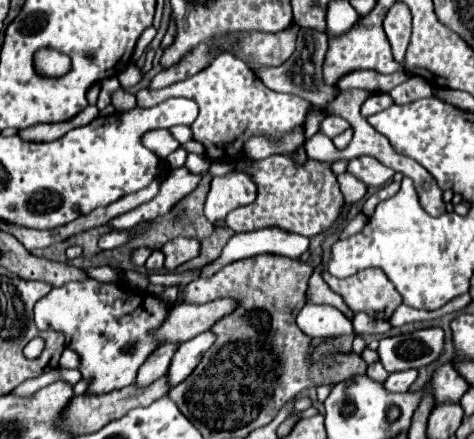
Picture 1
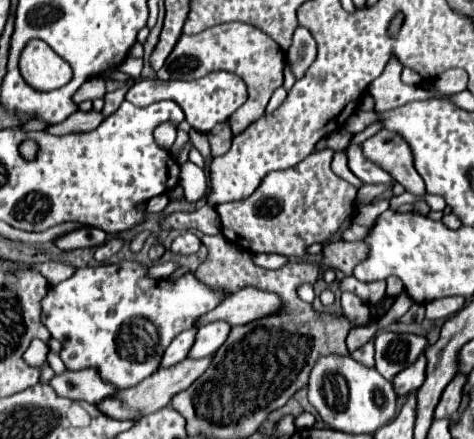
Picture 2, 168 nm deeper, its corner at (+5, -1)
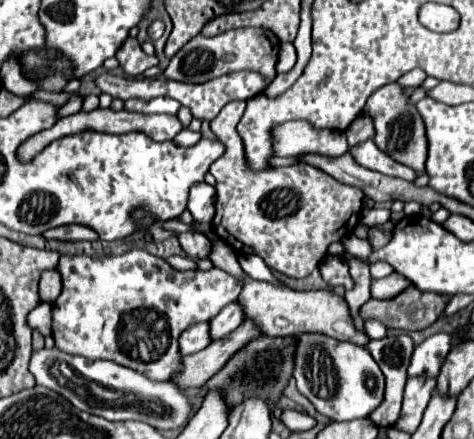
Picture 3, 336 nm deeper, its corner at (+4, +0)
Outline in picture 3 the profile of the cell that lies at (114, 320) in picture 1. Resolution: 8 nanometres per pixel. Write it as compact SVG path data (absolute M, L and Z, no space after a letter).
M130 250L122 256L90 258L62 256L58 262L62 274L62 292L52 302L52 338L62 352L88 356L88 360L110 360L142 372L150 380L168 380L180 370L178 336L198 322L210 322L226 304L234 302L242 284L220 268L178 272L166 260L152 256L146 250Z

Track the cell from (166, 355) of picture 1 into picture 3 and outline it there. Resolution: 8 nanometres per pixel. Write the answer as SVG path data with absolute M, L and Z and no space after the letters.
M194 324L194 326L186 328L186 332L182 332L182 336L178 338L178 344L180 344L182 356L196 354L198 350L204 350L210 344L208 324Z

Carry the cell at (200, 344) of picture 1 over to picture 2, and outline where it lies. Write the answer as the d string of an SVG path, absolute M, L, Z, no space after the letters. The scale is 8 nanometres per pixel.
M213 321L209 325L203 325L197 331L197 339L189 351L189 357L201 359L201 357L207 357L209 353L215 353L225 343L229 329L231 329L231 325L225 321Z

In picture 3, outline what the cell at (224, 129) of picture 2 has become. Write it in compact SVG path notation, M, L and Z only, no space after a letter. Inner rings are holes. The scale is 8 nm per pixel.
M230 102L210 122L212 132L226 148L210 166L218 192L214 232L238 254L258 254L272 270L290 278L304 278L324 260L328 244L340 242L356 228L364 192L356 186L342 184L320 168L304 162L250 172L244 162L242 140L236 132L244 108L246 102ZM224 232L228 238L224 238Z

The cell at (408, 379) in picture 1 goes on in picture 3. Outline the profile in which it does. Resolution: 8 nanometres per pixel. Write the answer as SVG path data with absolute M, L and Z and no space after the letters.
M434 334L416 346L408 366L408 378L436 378L450 352L450 334Z

